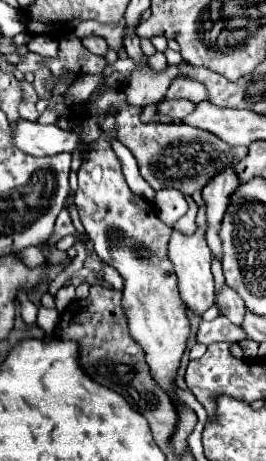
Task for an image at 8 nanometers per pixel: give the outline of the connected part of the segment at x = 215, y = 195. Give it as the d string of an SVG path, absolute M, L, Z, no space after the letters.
M226 169L224 173L220 173L220 177L214 177L202 189L202 199L206 203L206 223L208 223L206 243L216 259L222 259L222 239L218 231L222 225L222 217L228 209L230 195L236 191L236 187L238 187L238 177L234 169Z

